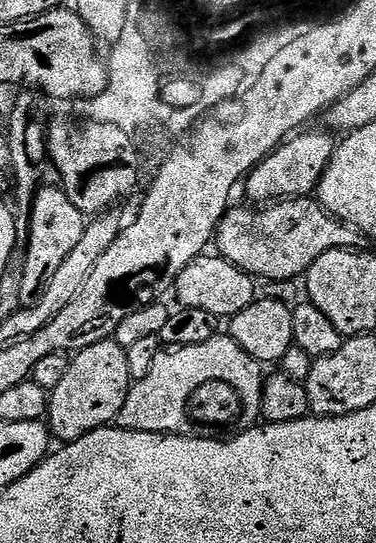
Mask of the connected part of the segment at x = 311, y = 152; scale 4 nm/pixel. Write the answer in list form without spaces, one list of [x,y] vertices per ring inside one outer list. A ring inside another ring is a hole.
[[[303,130],[289,141],[283,142],[281,147],[275,149],[263,163],[258,164],[246,176],[244,188],[246,187],[246,195],[251,199],[247,200],[251,204],[266,205],[271,201],[289,201],[306,197],[317,188],[324,169],[330,164],[330,159],[334,155],[336,139],[333,134],[325,130],[322,130],[323,132],[310,130]]]

